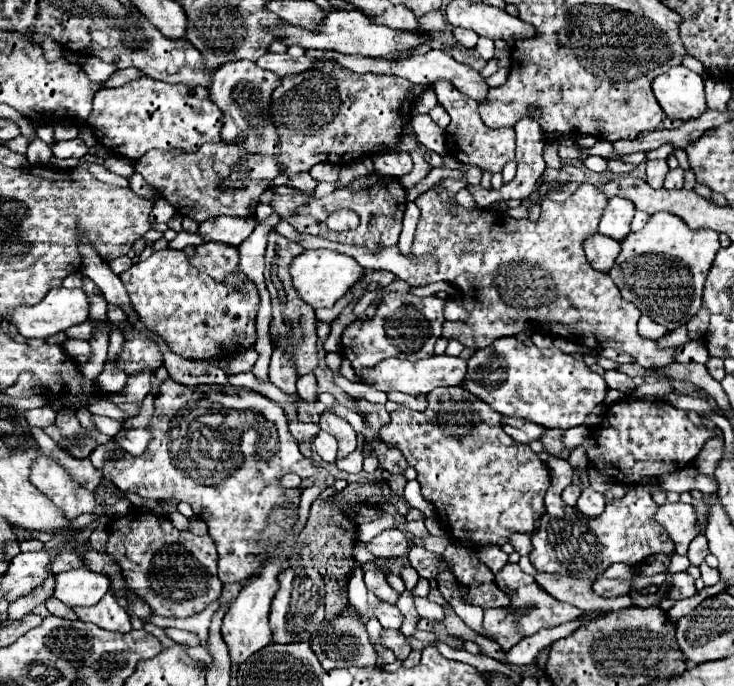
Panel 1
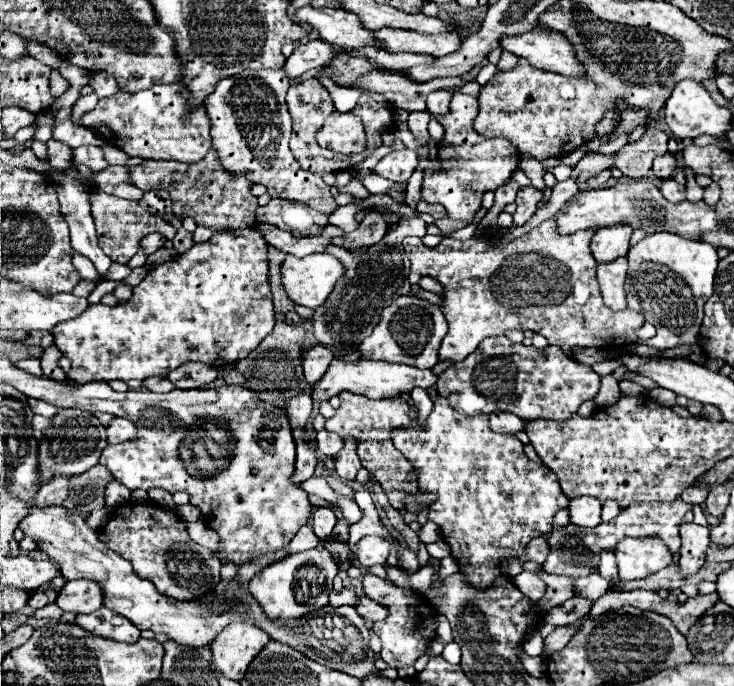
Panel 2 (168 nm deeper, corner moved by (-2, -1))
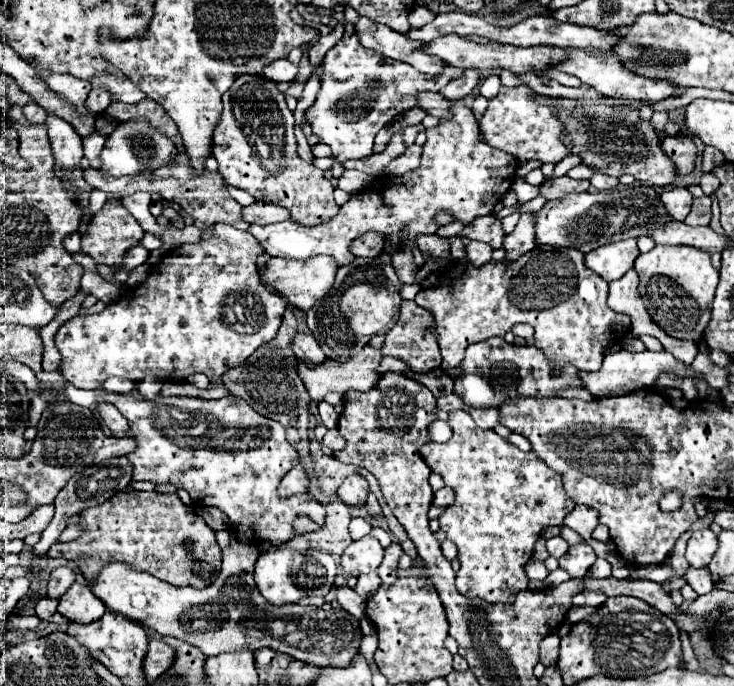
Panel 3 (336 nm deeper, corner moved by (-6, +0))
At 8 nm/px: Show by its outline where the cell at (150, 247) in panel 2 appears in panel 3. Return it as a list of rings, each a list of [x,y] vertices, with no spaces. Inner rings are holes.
[[[136,246],[136,248],[128,250],[128,254],[126,254],[126,258],[124,258],[124,270],[132,270],[132,268],[144,264],[144,262],[148,260],[148,254],[150,254],[150,252],[148,252],[144,246]]]

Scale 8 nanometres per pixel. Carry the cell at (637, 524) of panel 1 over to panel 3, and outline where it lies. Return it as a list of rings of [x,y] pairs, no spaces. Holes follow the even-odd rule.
[[[584,540],[580,544],[574,544],[568,548],[568,552],[558,560],[560,568],[566,570],[572,578],[584,578],[590,570],[590,566],[596,562],[596,554],[592,546]]]

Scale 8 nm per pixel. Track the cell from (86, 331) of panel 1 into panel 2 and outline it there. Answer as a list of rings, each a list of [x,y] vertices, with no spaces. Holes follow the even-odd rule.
[[[236,229],[236,231],[218,231],[208,241],[196,243],[190,251],[154,267],[148,275],[134,287],[132,297],[116,307],[108,307],[108,321],[104,317],[106,305],[90,305],[84,315],[70,319],[68,323],[58,323],[52,327],[54,345],[58,351],[72,361],[72,371],[68,371],[68,379],[76,383],[92,383],[92,381],[124,381],[132,391],[142,387],[142,381],[152,375],[166,377],[176,367],[202,361],[212,367],[226,367],[240,359],[244,359],[250,351],[254,351],[260,341],[272,333],[274,327],[274,307],[272,293],[268,285],[268,245],[262,235],[254,229]],[[188,321],[206,329],[208,333],[188,333]]]

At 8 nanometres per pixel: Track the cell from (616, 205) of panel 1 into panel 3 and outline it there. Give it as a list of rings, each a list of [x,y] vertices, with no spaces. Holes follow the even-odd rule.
[[[628,238],[628,240],[612,242],[588,252],[586,266],[592,272],[600,274],[606,282],[610,282],[626,274],[634,266],[634,260],[638,254],[640,252],[636,246],[636,238]]]

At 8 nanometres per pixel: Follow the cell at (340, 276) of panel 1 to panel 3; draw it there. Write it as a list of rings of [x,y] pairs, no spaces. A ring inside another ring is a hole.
[[[312,256],[304,262],[300,260],[284,260],[284,258],[270,258],[266,270],[262,272],[262,282],[268,282],[272,288],[282,292],[292,306],[300,310],[310,310],[320,298],[328,294],[328,290],[334,284],[338,264],[332,256]]]

